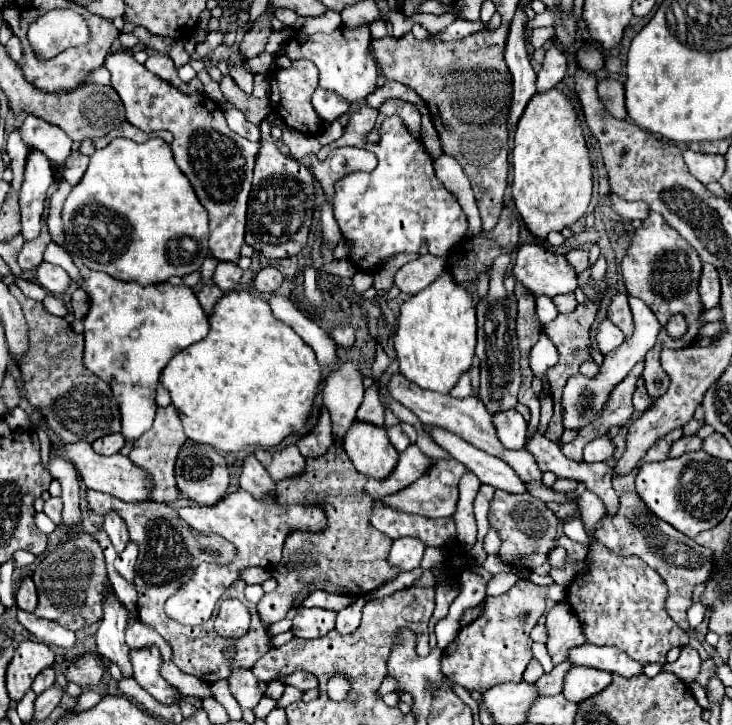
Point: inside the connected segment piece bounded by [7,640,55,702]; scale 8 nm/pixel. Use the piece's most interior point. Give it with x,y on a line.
31,658

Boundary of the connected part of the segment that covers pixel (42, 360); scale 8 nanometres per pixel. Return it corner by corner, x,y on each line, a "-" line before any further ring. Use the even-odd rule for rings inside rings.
9,284
9,290
21,302
29,324
29,352
23,358
19,370
31,406
41,410
49,428
65,444
73,444
79,440
95,442
101,436
119,432
119,404
115,402
109,384
101,378
95,378
83,366
83,334
77,334
65,318
49,314
41,302
27,298
15,284

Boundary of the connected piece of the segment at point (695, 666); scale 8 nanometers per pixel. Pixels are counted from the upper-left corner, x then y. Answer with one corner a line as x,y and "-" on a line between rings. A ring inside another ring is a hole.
683,646
683,648
681,648
681,656
677,658
677,662
665,666
667,672
673,672
673,674
679,676
685,684
691,684
691,682
697,680
699,668
701,668
699,652
693,650
691,646

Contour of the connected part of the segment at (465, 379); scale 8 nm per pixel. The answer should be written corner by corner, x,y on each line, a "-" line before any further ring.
465,372
459,382
451,390
450,395
455,398
467,398
474,395
468,372

